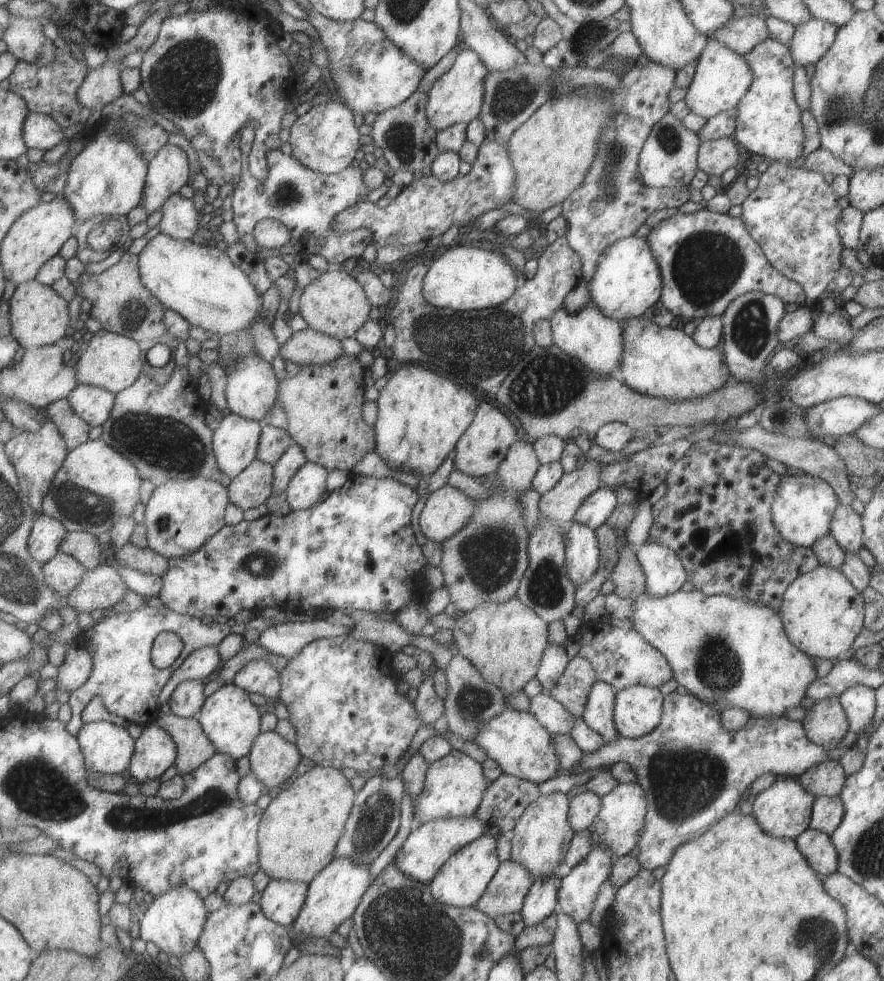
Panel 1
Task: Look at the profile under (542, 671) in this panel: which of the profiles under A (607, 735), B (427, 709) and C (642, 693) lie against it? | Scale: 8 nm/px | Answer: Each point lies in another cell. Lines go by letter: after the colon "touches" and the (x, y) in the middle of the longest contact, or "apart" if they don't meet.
A: apart
B: apart
C: apart

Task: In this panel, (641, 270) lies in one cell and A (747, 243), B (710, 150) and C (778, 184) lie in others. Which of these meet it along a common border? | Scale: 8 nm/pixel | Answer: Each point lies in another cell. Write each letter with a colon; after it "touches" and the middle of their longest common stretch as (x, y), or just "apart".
A: touches (656, 265)
B: apart
C: apart

